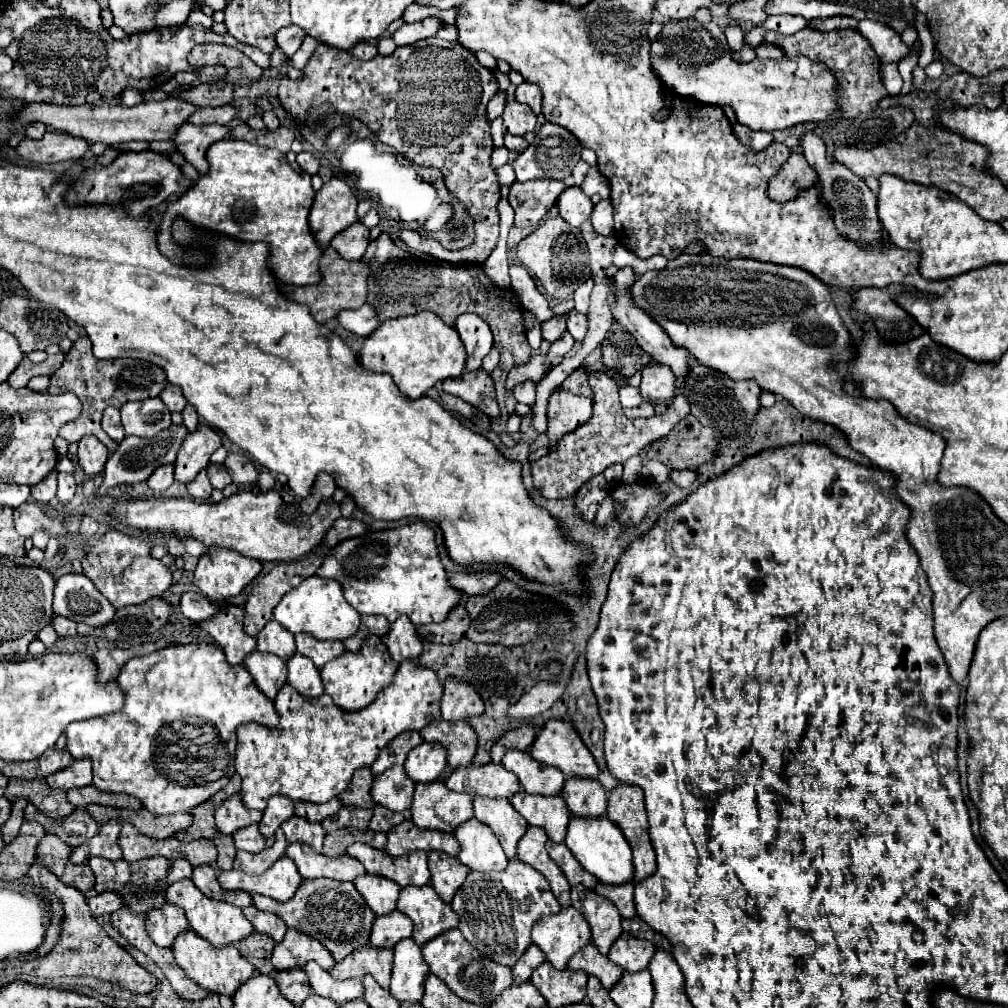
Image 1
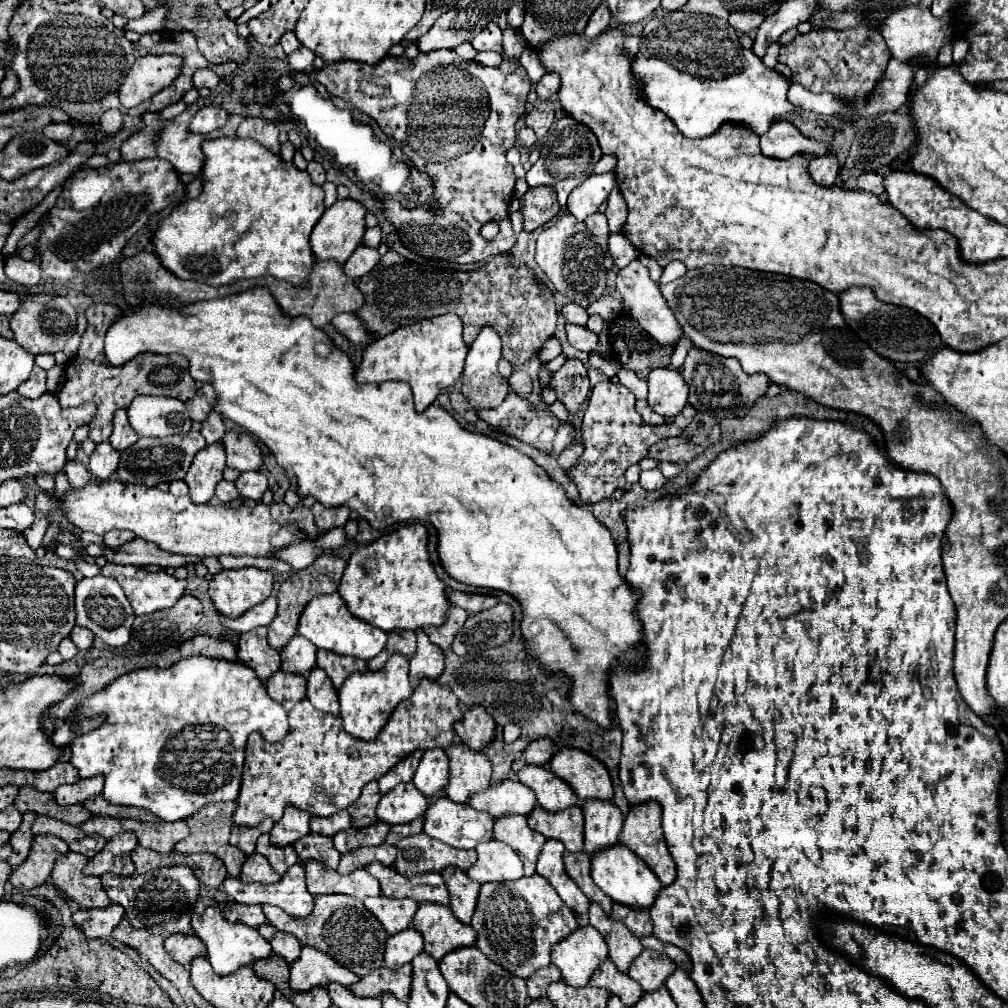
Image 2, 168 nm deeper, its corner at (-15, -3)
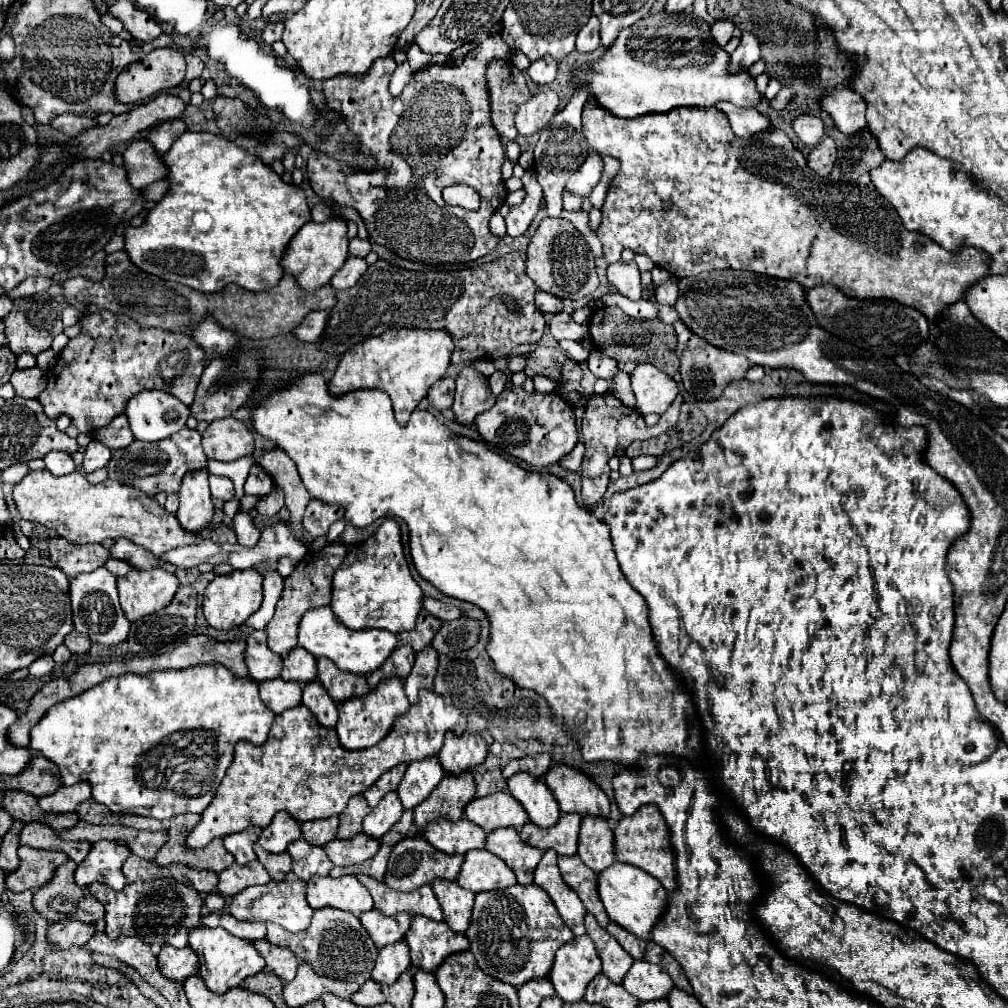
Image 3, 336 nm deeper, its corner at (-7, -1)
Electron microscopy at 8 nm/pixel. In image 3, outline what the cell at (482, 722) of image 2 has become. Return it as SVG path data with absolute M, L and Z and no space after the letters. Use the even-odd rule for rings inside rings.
M455 737L451 743L445 743L439 753L439 763L447 775L461 775L467 771L473 771L477 765L485 761L487 745L481 737Z

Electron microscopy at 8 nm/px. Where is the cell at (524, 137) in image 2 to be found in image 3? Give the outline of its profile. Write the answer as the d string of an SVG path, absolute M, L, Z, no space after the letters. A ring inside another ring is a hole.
M489 61L487 91L491 97L491 123L503 139L513 141L517 137L513 117L519 105L531 97L523 73L509 61Z

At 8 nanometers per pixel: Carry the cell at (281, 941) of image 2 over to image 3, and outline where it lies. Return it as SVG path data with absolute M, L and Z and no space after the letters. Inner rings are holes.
M265 939L255 941L253 945L255 945L257 953L265 959L265 963L267 963L265 969L267 971L271 971L273 975L281 977L281 981L285 981L285 983L289 983L289 981L295 979L295 971L297 971L299 963L297 963L295 955L289 949L275 947L269 941L265 941Z

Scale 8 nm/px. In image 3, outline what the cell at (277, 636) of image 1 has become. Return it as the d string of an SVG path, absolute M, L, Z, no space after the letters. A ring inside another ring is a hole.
M303 647L293 649L287 657L283 657L283 673L281 679L307 683L317 679L317 659L311 657Z

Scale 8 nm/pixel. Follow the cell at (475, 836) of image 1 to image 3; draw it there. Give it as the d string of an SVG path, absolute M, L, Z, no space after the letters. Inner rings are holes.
M475 849L465 855L457 883L463 889L481 893L491 889L507 889L515 885L517 879L507 863L503 863L499 857L495 857L487 849Z

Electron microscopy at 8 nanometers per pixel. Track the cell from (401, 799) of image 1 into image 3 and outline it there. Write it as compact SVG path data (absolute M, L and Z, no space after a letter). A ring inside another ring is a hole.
M387 793L387 797L383 797L383 801L363 819L363 833L373 839L381 839L399 821L401 815L403 805L397 793Z

